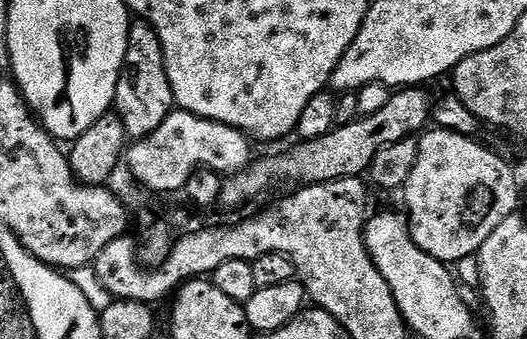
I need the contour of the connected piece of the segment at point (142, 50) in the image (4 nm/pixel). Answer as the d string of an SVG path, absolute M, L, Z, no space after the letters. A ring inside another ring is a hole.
M133 19L128 25L126 58L116 87L115 115L124 124L125 137L138 141L162 126L173 110L172 87L166 74L162 42L147 20Z

